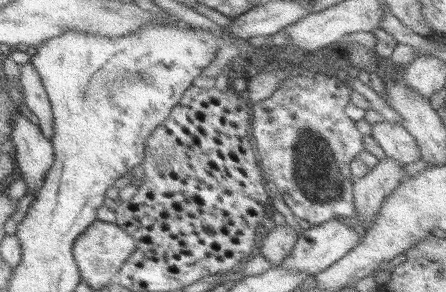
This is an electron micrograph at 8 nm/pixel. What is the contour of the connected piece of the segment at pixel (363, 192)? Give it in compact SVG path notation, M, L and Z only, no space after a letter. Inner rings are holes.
M392 158L379 159L361 178L352 183L352 201L354 204L354 218L357 216L363 226L355 225L352 229L361 239L380 211L383 199L404 178L400 162Z

